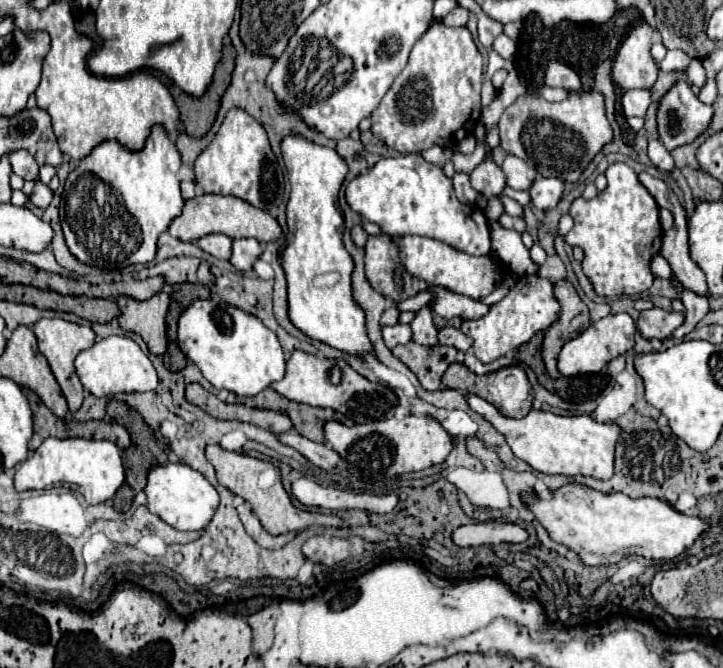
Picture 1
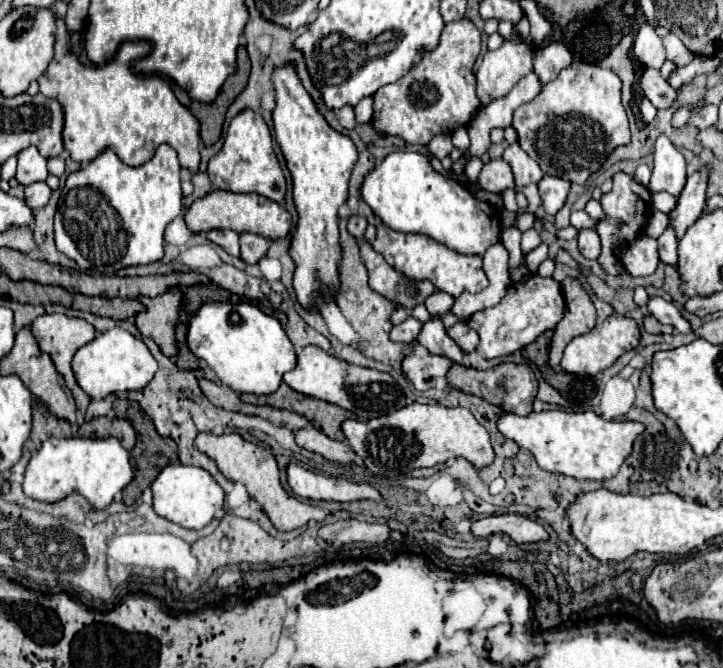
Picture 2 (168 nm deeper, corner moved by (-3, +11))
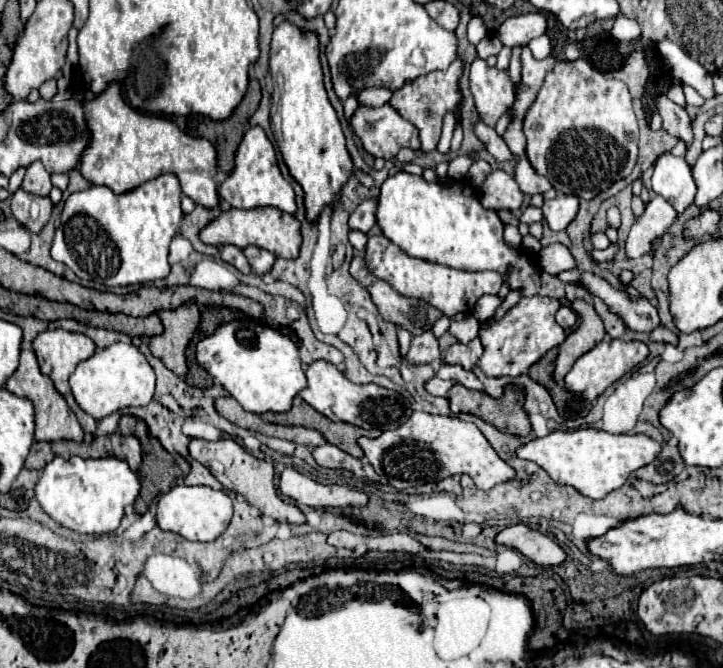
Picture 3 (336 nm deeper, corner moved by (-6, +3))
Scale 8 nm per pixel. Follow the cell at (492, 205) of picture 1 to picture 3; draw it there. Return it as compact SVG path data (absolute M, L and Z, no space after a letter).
M529 206L523 214L521 214L521 218L519 218L521 222L525 222L525 224L533 224L533 222L541 222L543 220L543 214L541 214L541 208L535 208L535 206Z

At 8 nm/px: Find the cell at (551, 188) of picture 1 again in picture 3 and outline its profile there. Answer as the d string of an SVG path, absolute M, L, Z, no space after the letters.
M559 194L553 200L545 200L543 204L543 216L551 230L565 230L579 212L579 198L577 196L565 196Z

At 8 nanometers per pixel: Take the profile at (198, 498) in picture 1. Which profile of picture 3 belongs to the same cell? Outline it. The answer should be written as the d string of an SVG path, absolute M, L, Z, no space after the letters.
M175 486L159 498L157 504L157 526L165 532L175 532L185 540L211 542L219 538L233 516L233 502L225 492L207 486Z

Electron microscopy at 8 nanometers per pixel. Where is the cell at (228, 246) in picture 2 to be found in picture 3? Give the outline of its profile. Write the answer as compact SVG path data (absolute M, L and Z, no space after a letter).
M221 246L221 260L233 264L241 274L251 274L251 266L243 256L243 250L237 246Z

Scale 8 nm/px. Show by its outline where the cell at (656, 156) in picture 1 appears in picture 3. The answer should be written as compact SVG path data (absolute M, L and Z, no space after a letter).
M671 154L659 158L653 172L653 192L663 196L677 212L683 212L693 204L695 182L691 176L691 166L685 158Z

